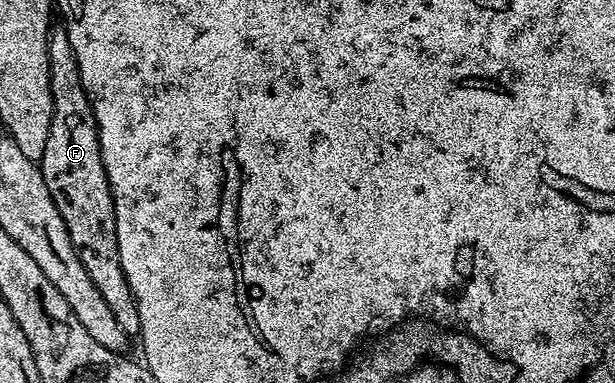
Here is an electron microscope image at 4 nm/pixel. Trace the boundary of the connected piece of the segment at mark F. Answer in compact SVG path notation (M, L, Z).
M53 27L48 37L48 57L50 58L50 86L52 87L52 121L50 122L50 138L46 138L46 150L42 150L42 158L38 162L40 173L46 182L46 190L50 190L50 198L54 206L58 206L58 214L62 214L66 222L70 242L74 242L74 250L82 266L86 266L86 274L90 274L90 282L98 286L98 294L102 294L106 306L110 306L114 318L118 321L118 326L126 330L129 338L136 338L140 335L138 306L126 282L126 274L122 270L122 258L118 258L118 230L114 214L114 198L102 162L96 119L92 113L86 90L82 86L82 74L78 74L78 62L70 46L67 27Z

